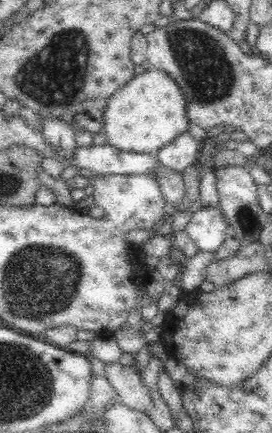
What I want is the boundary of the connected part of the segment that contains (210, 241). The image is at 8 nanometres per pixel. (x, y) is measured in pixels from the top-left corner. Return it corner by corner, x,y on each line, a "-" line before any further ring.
204,206
201,210
194,212
185,230
201,252
217,251
230,234
220,207

